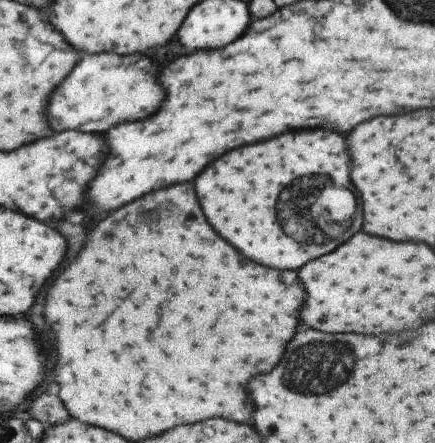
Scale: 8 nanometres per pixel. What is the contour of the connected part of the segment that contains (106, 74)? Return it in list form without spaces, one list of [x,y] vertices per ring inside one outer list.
[[[83,54],[83,60],[73,68],[67,80],[51,96],[51,128],[55,132],[79,130],[103,134],[117,124],[145,120],[147,116],[155,114],[165,100],[165,90],[159,84],[159,70],[161,68],[143,54]]]

